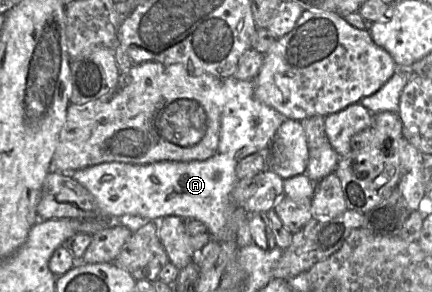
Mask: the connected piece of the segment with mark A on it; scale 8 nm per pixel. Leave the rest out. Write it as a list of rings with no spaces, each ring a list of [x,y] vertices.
[[[233,76],[226,77],[222,80],[222,88],[225,93],[225,103],[223,106],[222,114],[221,114],[221,127],[220,127],[220,139],[217,147],[217,151],[213,156],[206,160],[201,161],[157,161],[148,164],[131,164],[131,163],[120,163],[120,162],[104,162],[92,166],[88,166],[82,169],[77,169],[73,172],[69,172],[72,174],[72,178],[82,184],[95,198],[99,216],[100,217],[121,217],[123,215],[132,215],[135,217],[142,217],[151,222],[158,222],[160,219],[167,216],[178,216],[185,220],[196,219],[203,222],[213,239],[218,241],[224,240],[224,227],[227,223],[229,214],[237,207],[231,201],[231,192],[238,182],[238,178],[236,175],[236,166],[240,160],[247,157],[253,153],[265,153],[268,160],[268,151],[271,141],[279,128],[279,126],[286,119],[281,113],[276,111],[275,109],[265,105],[260,102],[254,95],[254,80],[239,80]]]

